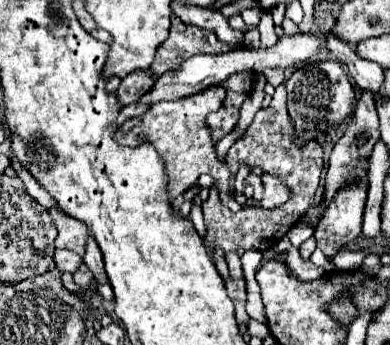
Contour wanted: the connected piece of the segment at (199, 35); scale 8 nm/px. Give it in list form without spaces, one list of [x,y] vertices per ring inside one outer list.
[[[176,23],[170,27],[168,39],[156,49],[154,63],[150,65],[150,73],[154,73],[154,81],[168,71],[178,69],[186,57],[194,57],[198,53],[224,53],[234,49],[234,45],[218,41],[214,31],[200,29],[196,25]]]

